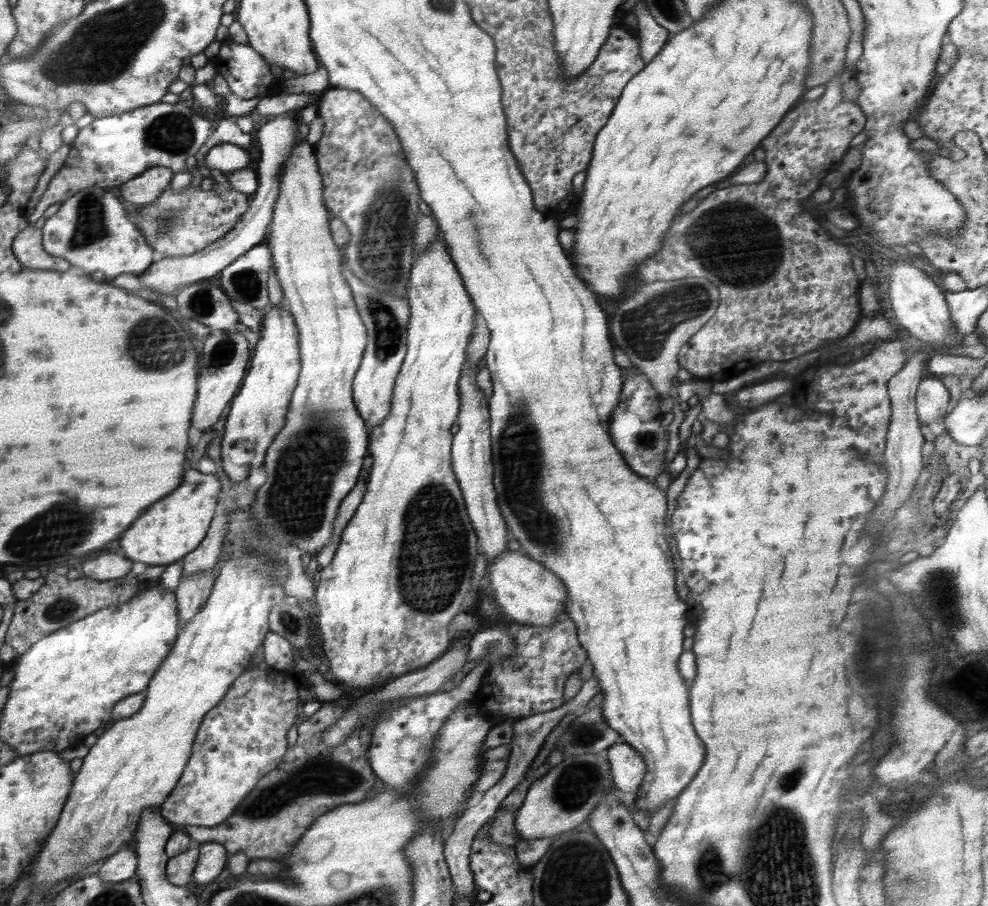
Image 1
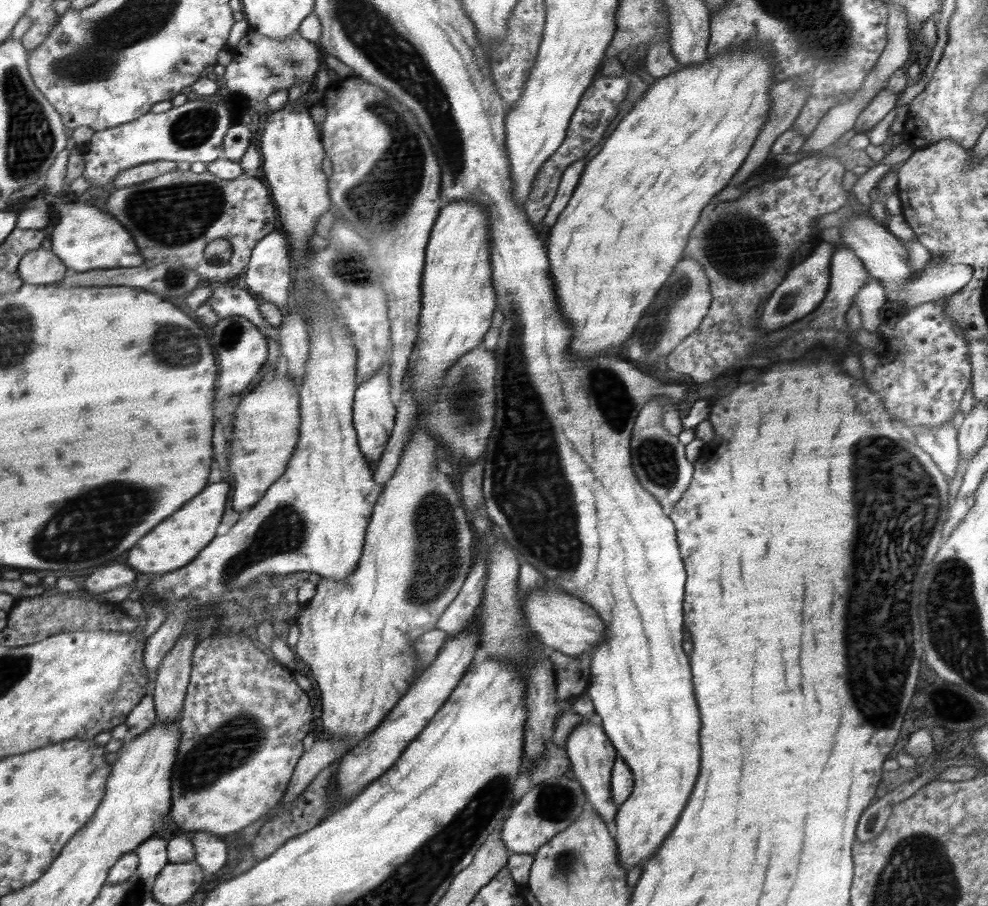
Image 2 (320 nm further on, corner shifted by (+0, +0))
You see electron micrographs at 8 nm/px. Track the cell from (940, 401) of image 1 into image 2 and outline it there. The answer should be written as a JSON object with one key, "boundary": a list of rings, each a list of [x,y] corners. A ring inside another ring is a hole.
{"boundary":[[[952,422],[943,424],[940,428],[912,428],[917,445],[925,450],[934,464],[944,473],[947,482],[956,474],[960,454],[957,443],[957,429]]]}

